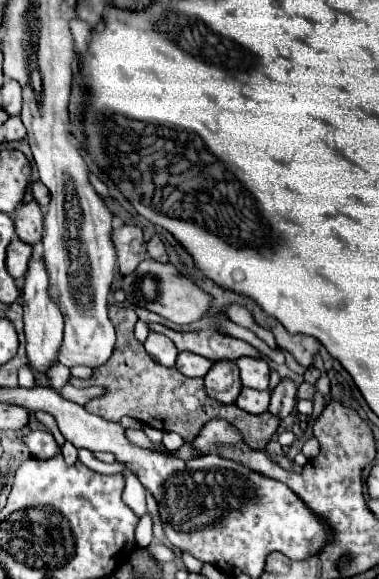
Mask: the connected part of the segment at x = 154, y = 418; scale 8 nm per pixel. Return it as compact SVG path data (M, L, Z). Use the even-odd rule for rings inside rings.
M113 303L109 305L109 319L117 331L117 343L115 343L115 351L111 359L105 365L97 367L91 379L81 381L71 377L69 381L71 385L80 388L91 387L91 385L107 387L107 395L99 399L91 399L85 405L89 413L95 413L107 421L119 421L123 415L129 415L149 427L155 427L161 431L175 431L185 441L193 441L195 433L199 433L199 429L203 429L207 421L225 419L231 425L235 425L235 429L239 429L243 441L247 441L251 449L255 451L265 449L267 441L279 427L279 417L271 415L269 411L263 415L251 415L251 413L243 413L243 409L239 409L237 405L223 405L221 401L207 397L203 389L203 379L197 379L197 377L189 379L181 375L175 367L163 367L155 363L147 355L143 343L139 343L133 335L133 327L137 323L137 313L133 309L119 307Z

